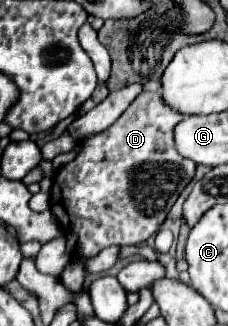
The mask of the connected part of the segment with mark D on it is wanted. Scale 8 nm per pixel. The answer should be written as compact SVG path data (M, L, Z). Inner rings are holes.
M143 91L111 127L107 127L103 133L81 139L77 157L57 169L51 185L51 211L63 231L77 235L77 249L73 261L59 275L61 283L71 293L83 291L83 281L89 275L85 263L99 251L111 245L139 245L149 239L149 235L155 235L159 225L165 221L173 201L195 175L197 165L189 159L183 159L173 145L173 127L179 121L181 113L167 107L161 101L161 93Z

